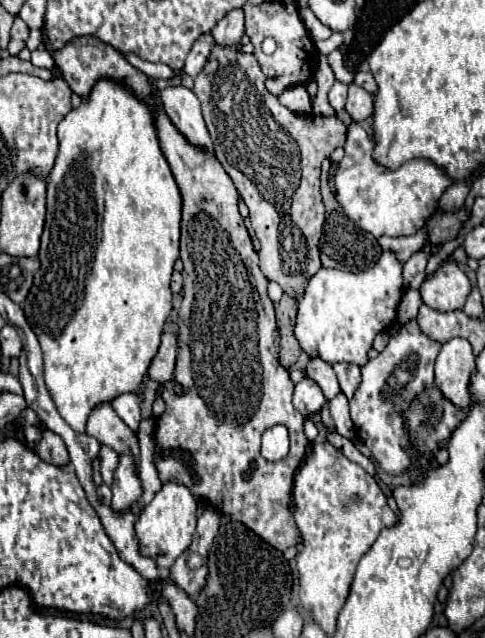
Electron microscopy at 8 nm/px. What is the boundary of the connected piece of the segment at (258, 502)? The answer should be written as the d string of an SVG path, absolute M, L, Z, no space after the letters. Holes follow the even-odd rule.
M75 38L71 40L67 46L63 46L61 50L53 52L53 60L57 62L57 68L61 72L61 76L65 78L65 82L71 86L71 90L75 94L79 94L81 98L89 98L93 86L101 80L101 78L111 78L119 84L123 84L127 90L131 90L139 100L143 100L145 104L149 104L153 108L153 116L155 116L155 128L157 128L157 138L159 138L159 146L161 146L161 152L173 172L173 178L179 186L179 192L181 192L181 198L183 198L183 218L181 218L181 260L183 260L183 304L181 304L181 310L179 310L179 356L177 356L177 366L175 366L175 382L185 390L183 394L175 394L175 382L167 382L161 386L161 396L167 404L167 410L163 412L163 416L157 420L157 426L155 426L155 446L157 446L157 454L155 454L155 466L159 470L159 478L161 482L179 482L183 486L189 488L189 492L195 496L195 498L205 498L215 510L219 510L221 514L229 516L231 520L237 520L241 524L245 524L247 528L251 528L255 534L259 534L265 542L271 542L271 546L275 546L277 550L285 552L289 546L297 546L301 542L301 534L297 530L297 524L295 524L295 518L293 518L293 504L291 504L291 494L293 494L293 480L295 480L295 472L299 470L299 464L303 464L305 460L305 454L307 454L307 448L309 448L309 440L305 438L303 434L303 422L305 418L297 412L295 414L295 406L293 406L293 382L289 378L289 372L279 364L279 358L277 358L277 352L279 352L279 332L277 332L277 326L275 326L275 310L273 310L273 304L267 296L267 278L263 276L263 272L259 270L259 258L257 258L257 252L253 248L253 242L249 238L249 232L243 224L243 218L237 210L237 188L233 184L233 180L229 178L229 174L223 170L221 162L215 158L213 152L205 150L205 148L199 148L199 146L193 146L189 144L189 140L173 126L173 122L169 120L169 116L163 112L161 104L159 104L159 98L157 98L157 92L155 92L155 86L151 82L149 76L145 76L141 70L133 68L125 56L121 52L117 52L113 46L107 46L103 42L99 42L99 38ZM275 424L283 424L287 426L289 430L289 440L291 440L291 448L289 448L289 454L283 458L283 460L277 460L277 462L269 462L261 456L261 436L267 428L275 426Z

